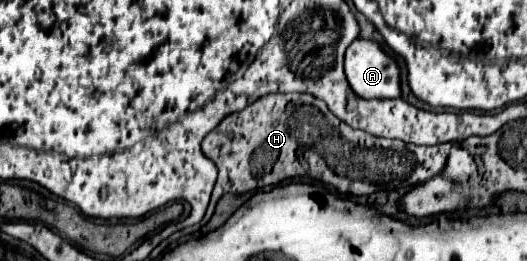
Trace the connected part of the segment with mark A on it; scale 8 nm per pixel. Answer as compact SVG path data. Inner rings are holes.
M356 38L346 50L344 70L346 70L346 78L352 86L352 90L356 90L362 98L366 98L366 100L400 98L400 70L398 70L398 64L376 42Z

